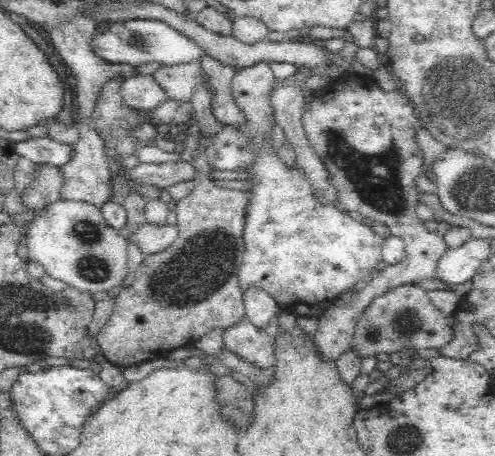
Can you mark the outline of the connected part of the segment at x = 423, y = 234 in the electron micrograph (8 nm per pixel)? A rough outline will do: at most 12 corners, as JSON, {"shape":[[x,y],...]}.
{"shape":[[347,71],[302,114],[345,212],[405,256],[318,316],[336,361],[375,296],[437,279],[448,250],[415,210],[421,121],[402,92]]}

